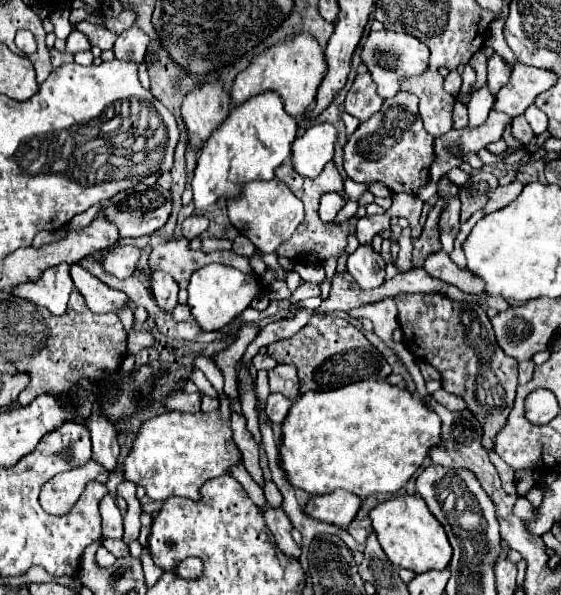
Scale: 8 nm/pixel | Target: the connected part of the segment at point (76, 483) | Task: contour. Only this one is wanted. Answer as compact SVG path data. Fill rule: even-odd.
M88 462L80 468L56 474L42 486L40 504L48 514L68 514L80 498L88 482L106 484L108 472L98 468L96 462Z

